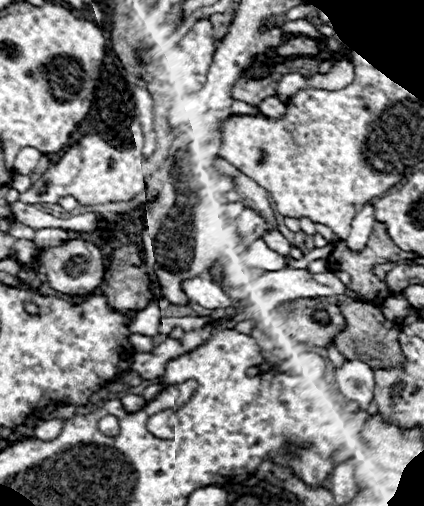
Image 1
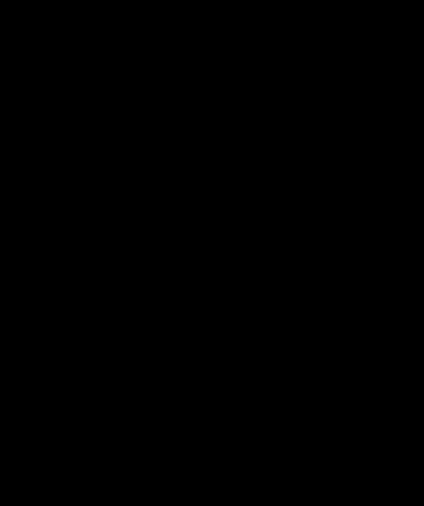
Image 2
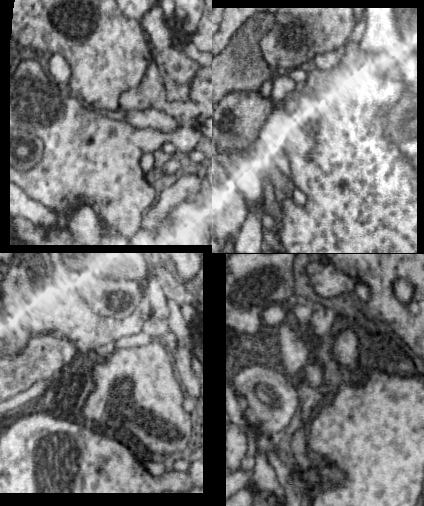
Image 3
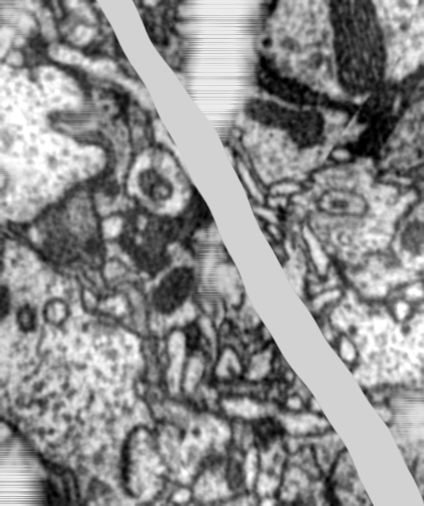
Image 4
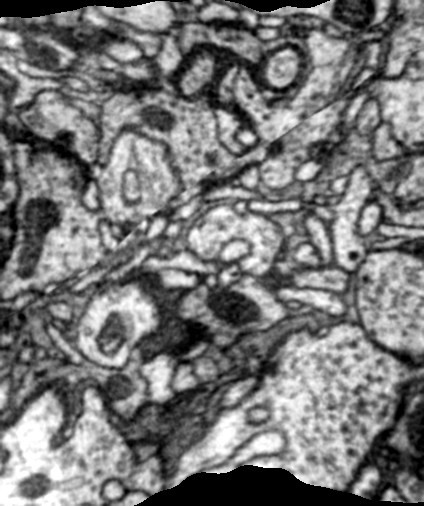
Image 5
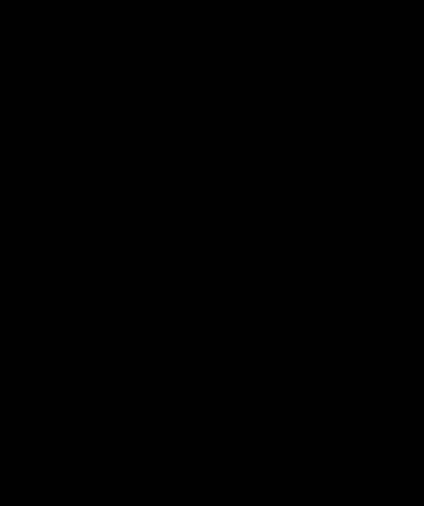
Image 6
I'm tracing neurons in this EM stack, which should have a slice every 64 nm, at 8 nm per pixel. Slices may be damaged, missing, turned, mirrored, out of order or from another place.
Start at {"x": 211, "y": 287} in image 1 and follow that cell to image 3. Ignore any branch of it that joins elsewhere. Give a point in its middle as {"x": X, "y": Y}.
{"x": 246, "y": 246}

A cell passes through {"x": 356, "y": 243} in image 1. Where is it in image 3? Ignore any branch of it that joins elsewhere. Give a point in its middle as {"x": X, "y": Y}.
{"x": 152, "y": 117}

